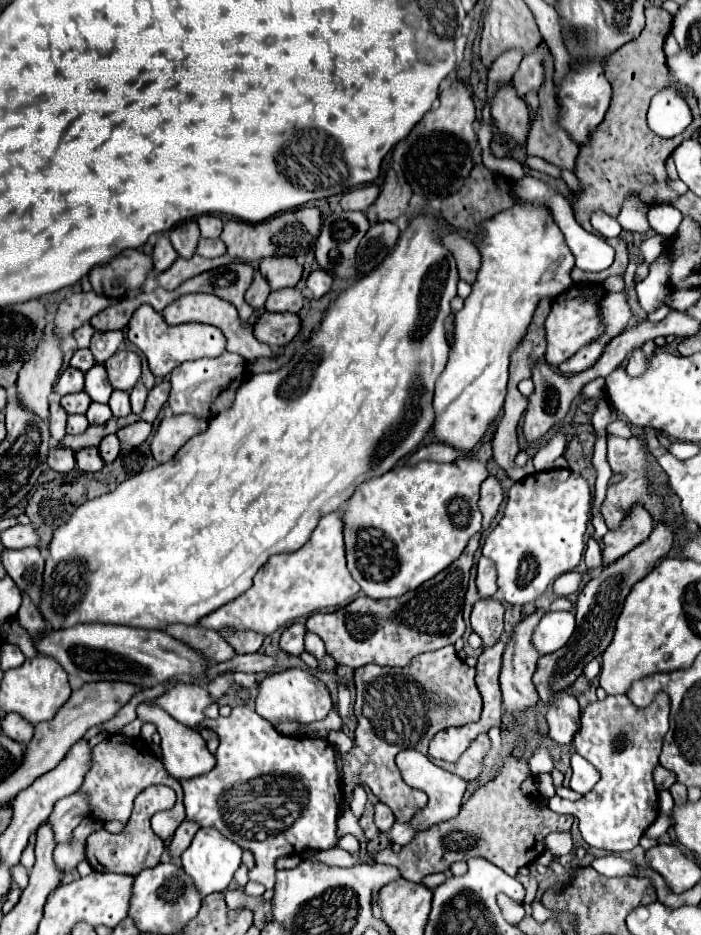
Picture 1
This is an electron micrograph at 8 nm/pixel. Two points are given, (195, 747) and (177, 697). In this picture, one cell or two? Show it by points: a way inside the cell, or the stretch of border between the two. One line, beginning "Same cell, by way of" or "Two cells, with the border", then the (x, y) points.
Two cells, with the border (151, 701), (153, 705), (160, 706), (162, 710), (165, 710), (180, 724), (193, 727)

